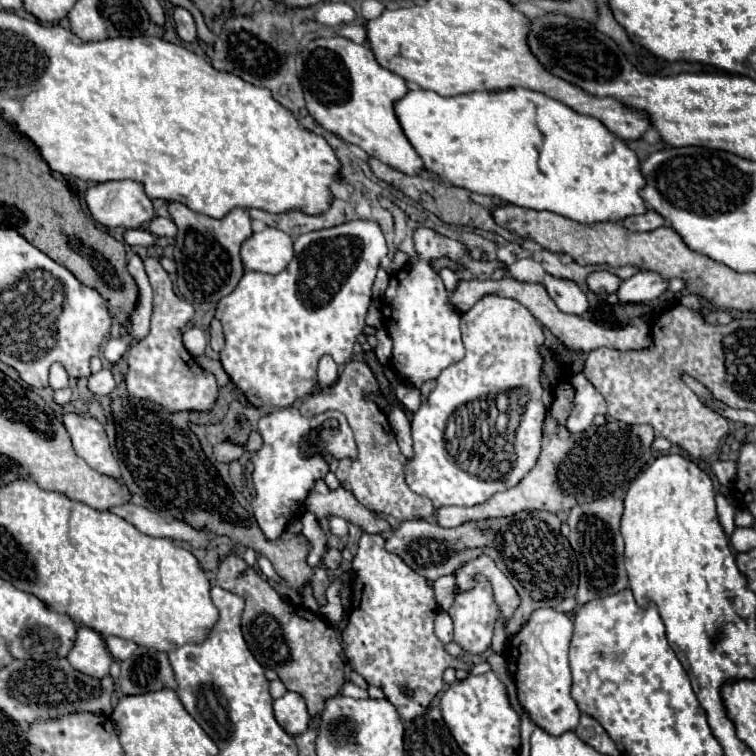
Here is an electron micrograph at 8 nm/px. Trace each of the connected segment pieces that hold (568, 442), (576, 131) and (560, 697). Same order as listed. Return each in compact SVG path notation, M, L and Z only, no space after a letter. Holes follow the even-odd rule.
M559 380L553 386L555 402L547 410L547 420L543 428L543 450L535 468L511 490L495 494L487 504L475 508L439 508L437 520L441 526L451 528L465 522L477 522L487 518L505 518L521 510L547 510L547 512L567 512L575 504L595 500L609 494L625 494L629 482L649 464L651 444L655 440L651 426L629 426L611 420L605 426L591 426L581 434L571 434L565 426L571 406L573 406L573 386L567 380ZM597 444L597 454L595 454ZM589 462L589 468L587 468Z
M513 88L445 98L431 90L411 90L395 104L395 112L405 136L423 158L425 168L457 188L495 196L523 208L549 210L581 224L621 222L627 216L647 212L645 202L639 196L639 190L647 180L641 172L637 154L619 136L613 136L597 118L579 114L541 92Z
M541 608L531 614L531 620L509 640L507 664L517 682L521 706L529 712L531 720L553 736L575 730L579 724L579 708L571 698L571 668L569 668L569 642L573 638L573 622L567 614L553 608Z

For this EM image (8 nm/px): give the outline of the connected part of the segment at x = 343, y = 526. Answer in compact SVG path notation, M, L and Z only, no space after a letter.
M333 516L333 518L329 520L329 530L331 530L331 534L335 534L335 536L339 536L339 538L347 536L347 532L349 532L347 526L349 526L349 524L347 524L343 518Z

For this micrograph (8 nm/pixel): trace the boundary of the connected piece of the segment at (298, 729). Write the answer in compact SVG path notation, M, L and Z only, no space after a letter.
M287 692L285 696L277 698L273 702L273 710L275 710L275 718L281 724L281 728L291 734L303 734L309 726L309 712L305 706L305 700L295 694L295 692Z

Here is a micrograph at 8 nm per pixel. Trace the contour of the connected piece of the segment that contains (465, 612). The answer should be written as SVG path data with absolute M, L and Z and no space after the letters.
M477 574L477 576L473 576L473 582L475 582L475 586L471 590L455 594L455 600L449 608L449 616L453 618L453 624L455 624L453 642L459 644L467 654L483 654L491 646L495 620L499 618L499 606L493 598L491 582L485 576Z

